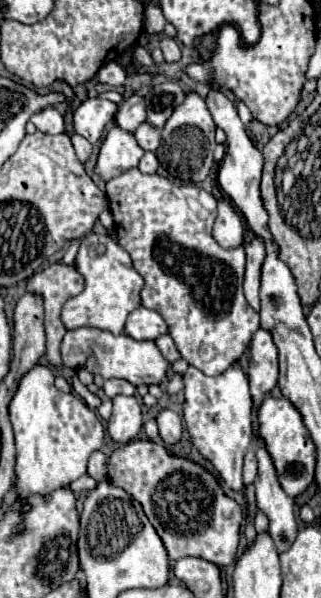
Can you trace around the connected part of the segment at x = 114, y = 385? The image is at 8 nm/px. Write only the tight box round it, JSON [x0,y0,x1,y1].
[103,379,135,399]

